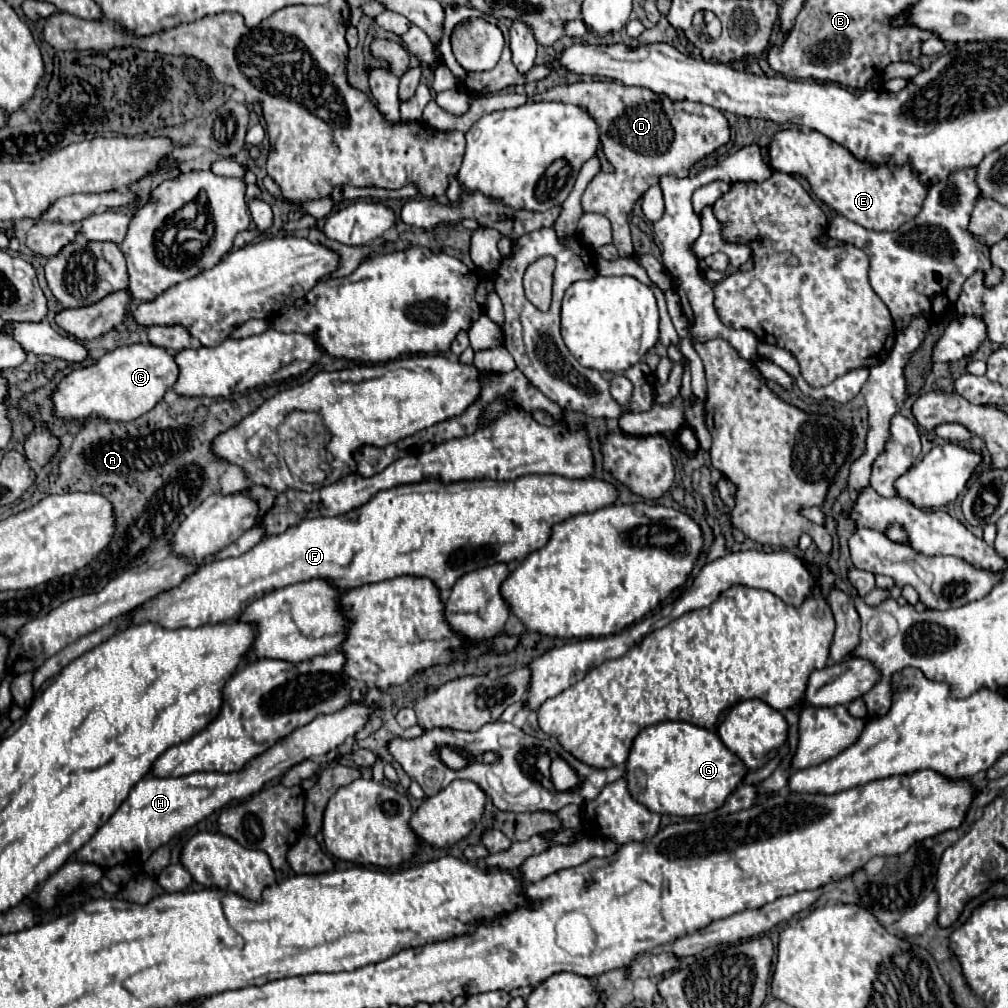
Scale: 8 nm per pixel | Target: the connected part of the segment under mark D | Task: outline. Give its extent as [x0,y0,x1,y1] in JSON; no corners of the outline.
[423,80,729,258]

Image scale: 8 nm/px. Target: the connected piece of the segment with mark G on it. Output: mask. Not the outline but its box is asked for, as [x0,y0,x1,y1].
[623,722,747,816]

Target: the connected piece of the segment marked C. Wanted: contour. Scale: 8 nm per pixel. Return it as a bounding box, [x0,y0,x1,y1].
[53,344,179,422]

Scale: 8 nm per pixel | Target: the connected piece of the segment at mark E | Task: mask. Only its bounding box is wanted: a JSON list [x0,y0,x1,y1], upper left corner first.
[769,128,927,230]

